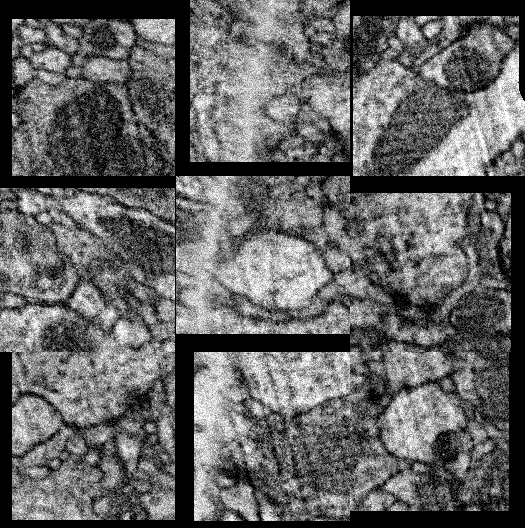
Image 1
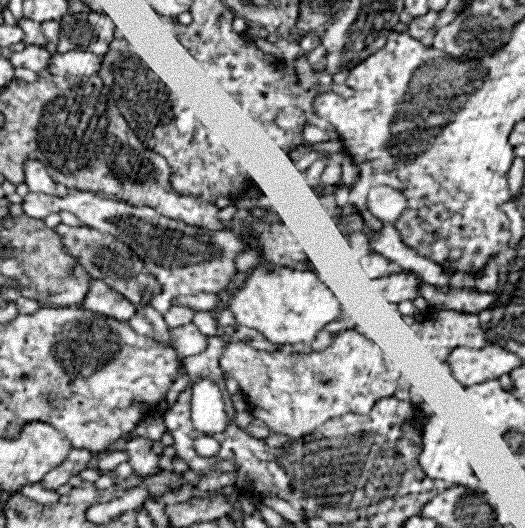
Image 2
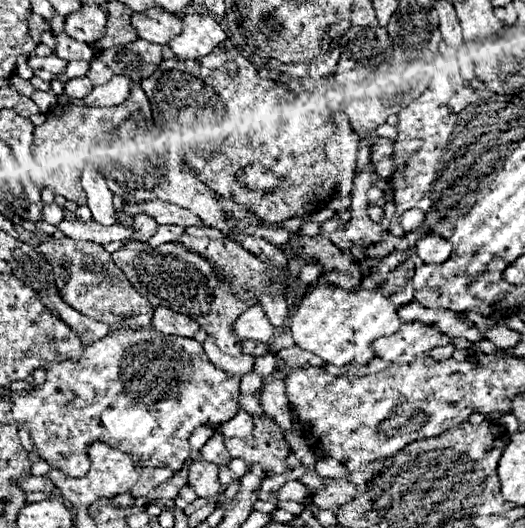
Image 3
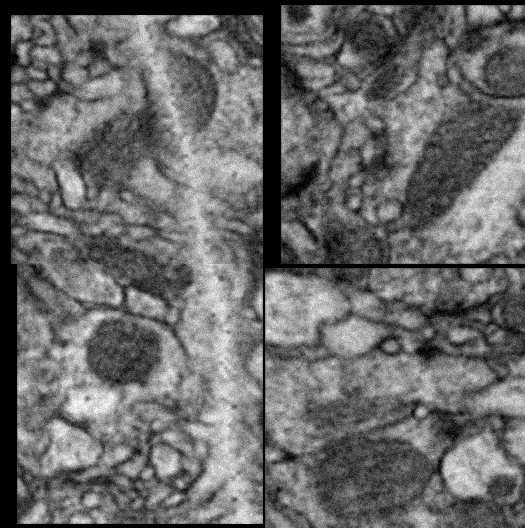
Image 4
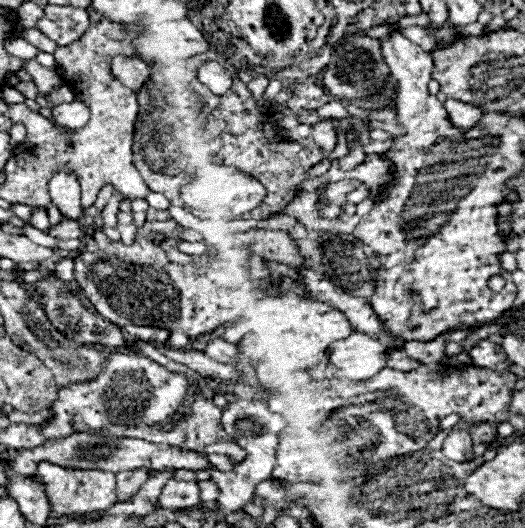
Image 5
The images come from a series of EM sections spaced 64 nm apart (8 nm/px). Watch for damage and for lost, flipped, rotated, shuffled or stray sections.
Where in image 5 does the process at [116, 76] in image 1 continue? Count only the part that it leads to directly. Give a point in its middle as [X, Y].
[76, 115]

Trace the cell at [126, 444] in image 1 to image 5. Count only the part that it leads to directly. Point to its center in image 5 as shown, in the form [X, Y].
[178, 495]

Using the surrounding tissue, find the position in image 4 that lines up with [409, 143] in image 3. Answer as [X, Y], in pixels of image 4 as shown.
[390, 134]

